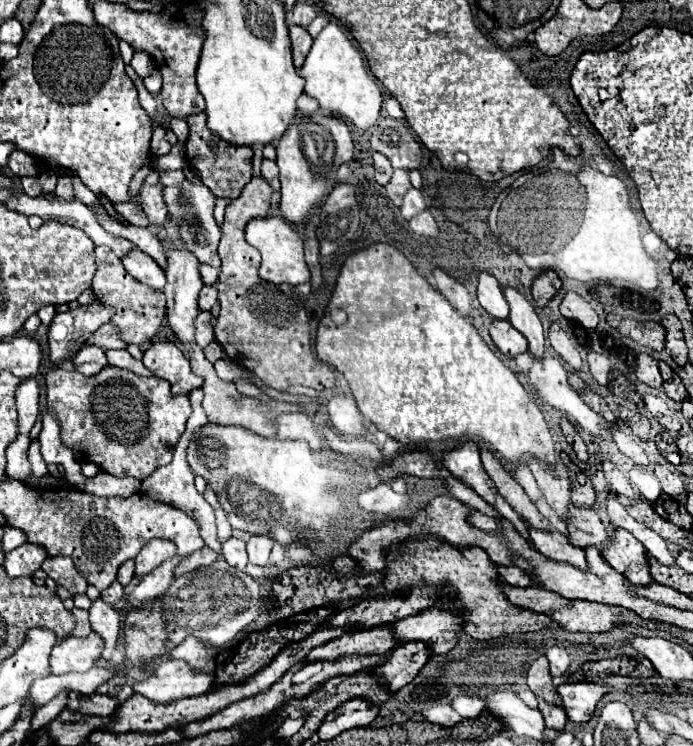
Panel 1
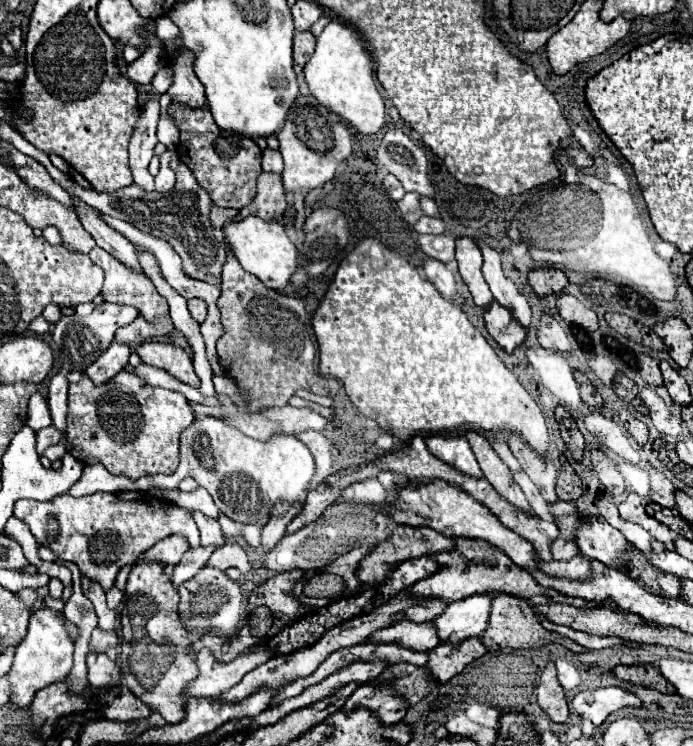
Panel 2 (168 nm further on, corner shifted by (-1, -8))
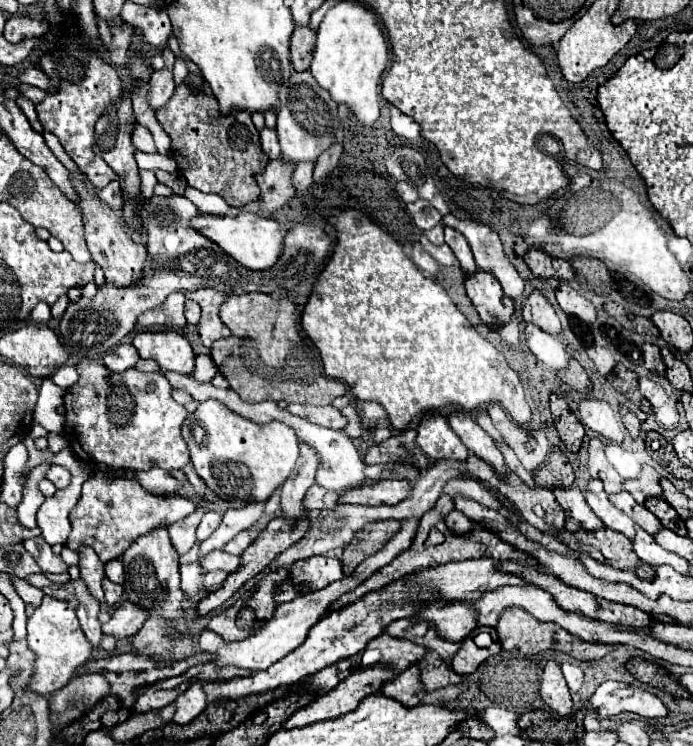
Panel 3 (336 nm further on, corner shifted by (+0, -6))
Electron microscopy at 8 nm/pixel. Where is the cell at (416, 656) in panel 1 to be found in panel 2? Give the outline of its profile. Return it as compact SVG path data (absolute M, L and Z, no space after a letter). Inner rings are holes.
M468 638L464 644L438 644L428 652L428 674L438 682L448 682L452 676L464 670L466 664L486 654L484 644L478 638Z

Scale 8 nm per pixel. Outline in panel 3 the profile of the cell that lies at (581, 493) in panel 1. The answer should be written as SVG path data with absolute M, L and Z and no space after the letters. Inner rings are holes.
M553 448L553 452L547 456L547 462L533 474L535 484L545 488L573 486L573 478L573 468L559 448Z

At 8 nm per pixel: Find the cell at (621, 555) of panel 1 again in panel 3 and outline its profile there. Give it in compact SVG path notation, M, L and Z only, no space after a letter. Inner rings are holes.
M577 486L553 490L557 502L565 510L565 528L571 530L595 530L601 528L603 522L595 516L595 512L587 506L583 492Z

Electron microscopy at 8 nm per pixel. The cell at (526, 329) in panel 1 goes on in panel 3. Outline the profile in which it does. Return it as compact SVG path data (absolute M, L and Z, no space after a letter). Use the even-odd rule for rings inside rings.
M445 216L443 224L455 228L467 238L479 270L493 274L509 298L515 300L523 296L523 280L515 266L505 256L503 244L495 230L473 220L459 220L455 216Z

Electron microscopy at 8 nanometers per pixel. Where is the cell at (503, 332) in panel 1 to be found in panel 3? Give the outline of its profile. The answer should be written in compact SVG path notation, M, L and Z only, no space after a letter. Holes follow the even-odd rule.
M475 272L465 276L465 290L483 322L505 324L513 316L513 300L507 298L497 282L487 272Z

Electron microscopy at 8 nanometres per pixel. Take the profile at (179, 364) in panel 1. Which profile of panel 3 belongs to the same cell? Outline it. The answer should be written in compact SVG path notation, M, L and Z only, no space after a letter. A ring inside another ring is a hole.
M137 332L133 338L133 346L137 348L141 358L157 360L161 370L193 374L195 354L181 332Z

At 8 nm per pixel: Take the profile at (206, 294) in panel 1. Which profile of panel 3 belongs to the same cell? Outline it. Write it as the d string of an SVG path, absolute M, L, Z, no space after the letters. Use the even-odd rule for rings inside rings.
M187 300L185 302L185 318L189 324L197 324L199 322L199 316L201 316L201 308L197 302L193 300Z

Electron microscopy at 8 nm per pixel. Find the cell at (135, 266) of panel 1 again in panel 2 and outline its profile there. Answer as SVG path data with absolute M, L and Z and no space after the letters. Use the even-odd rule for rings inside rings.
M84 202L78 204L78 218L80 218L82 226L86 228L86 232L90 232L90 236L96 240L96 244L100 248L104 248L108 254L112 254L116 260L120 260L128 268L134 268L134 272L142 272L134 246L122 234L118 234L116 230L106 226L96 216L96 212L92 212L92 208L86 206Z

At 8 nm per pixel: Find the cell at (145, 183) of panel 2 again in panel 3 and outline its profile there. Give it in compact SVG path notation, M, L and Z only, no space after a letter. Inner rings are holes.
M171 70L153 72L153 76L151 76L151 94L149 94L149 104L151 104L153 110L163 106L171 98L171 94L175 90L173 84L175 82L173 82L173 72Z

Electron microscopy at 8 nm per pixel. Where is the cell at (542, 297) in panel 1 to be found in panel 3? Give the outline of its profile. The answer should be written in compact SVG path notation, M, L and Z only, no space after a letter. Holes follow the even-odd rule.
M529 250L525 254L525 262L531 268L531 272L539 278L551 278L557 276L557 258L541 252L541 250Z

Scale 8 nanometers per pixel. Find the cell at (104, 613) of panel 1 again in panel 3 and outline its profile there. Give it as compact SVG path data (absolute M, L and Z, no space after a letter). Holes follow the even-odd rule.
M83 546L83 550L77 552L79 554L79 570L81 570L81 578L87 582L89 592L99 600L105 602L103 590L101 590L101 580L105 576L105 564L99 562L95 550L91 550L89 546Z

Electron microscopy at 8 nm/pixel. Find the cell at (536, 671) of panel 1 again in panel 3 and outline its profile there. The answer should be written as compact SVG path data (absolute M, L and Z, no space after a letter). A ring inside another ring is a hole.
M553 660L547 662L543 678L541 678L541 698L559 716L571 714L571 708L573 708L571 692L569 692L569 686L561 674L559 664Z

